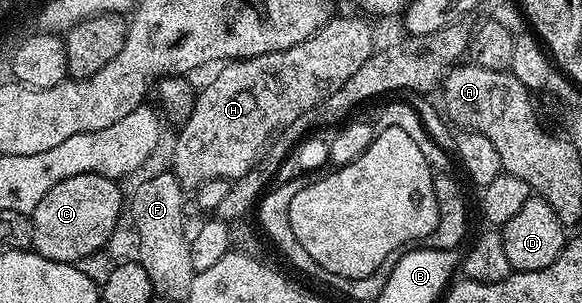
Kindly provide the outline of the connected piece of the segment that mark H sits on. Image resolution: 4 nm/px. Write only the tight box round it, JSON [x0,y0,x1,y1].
[172,17,374,188]

